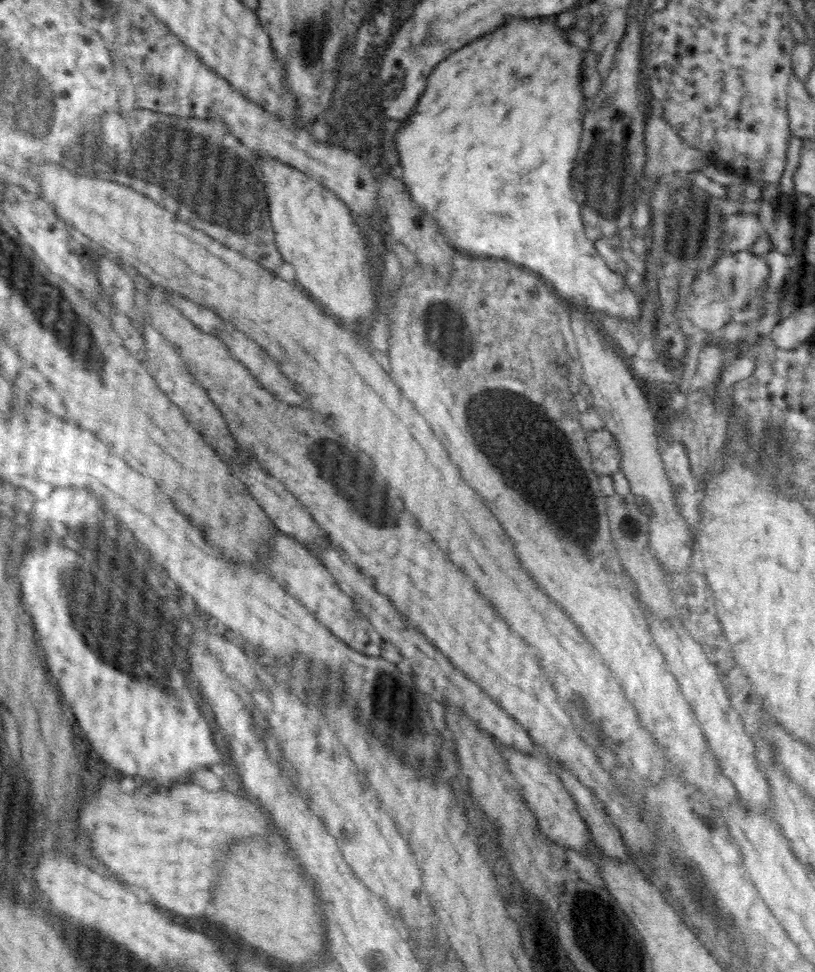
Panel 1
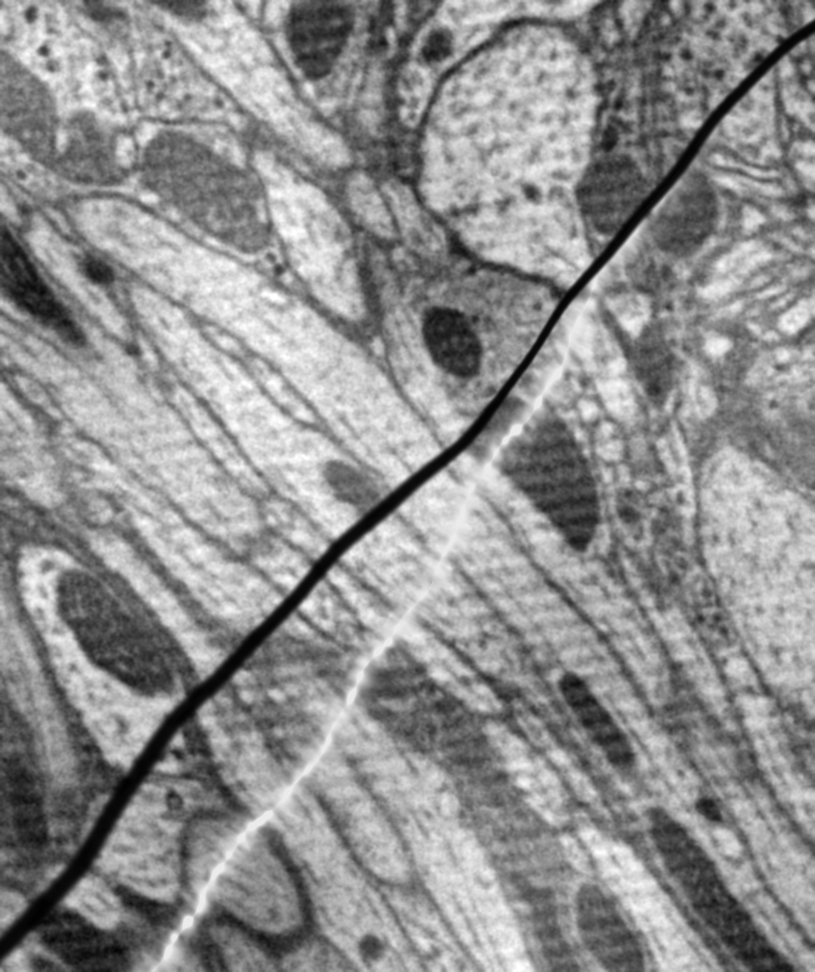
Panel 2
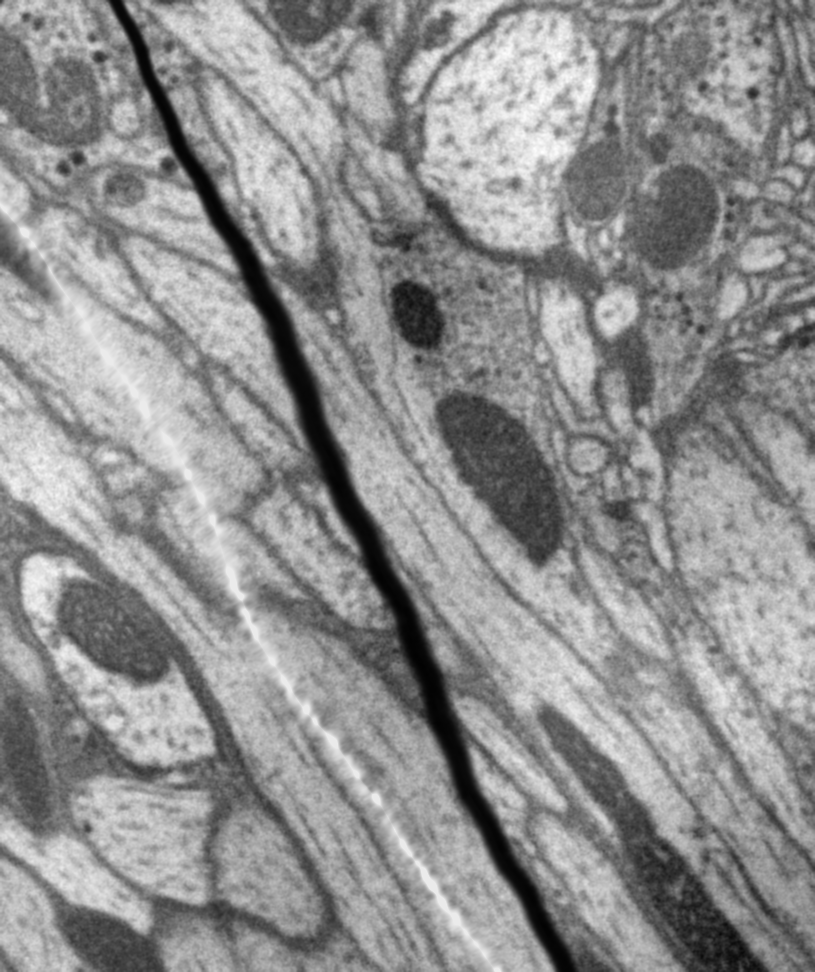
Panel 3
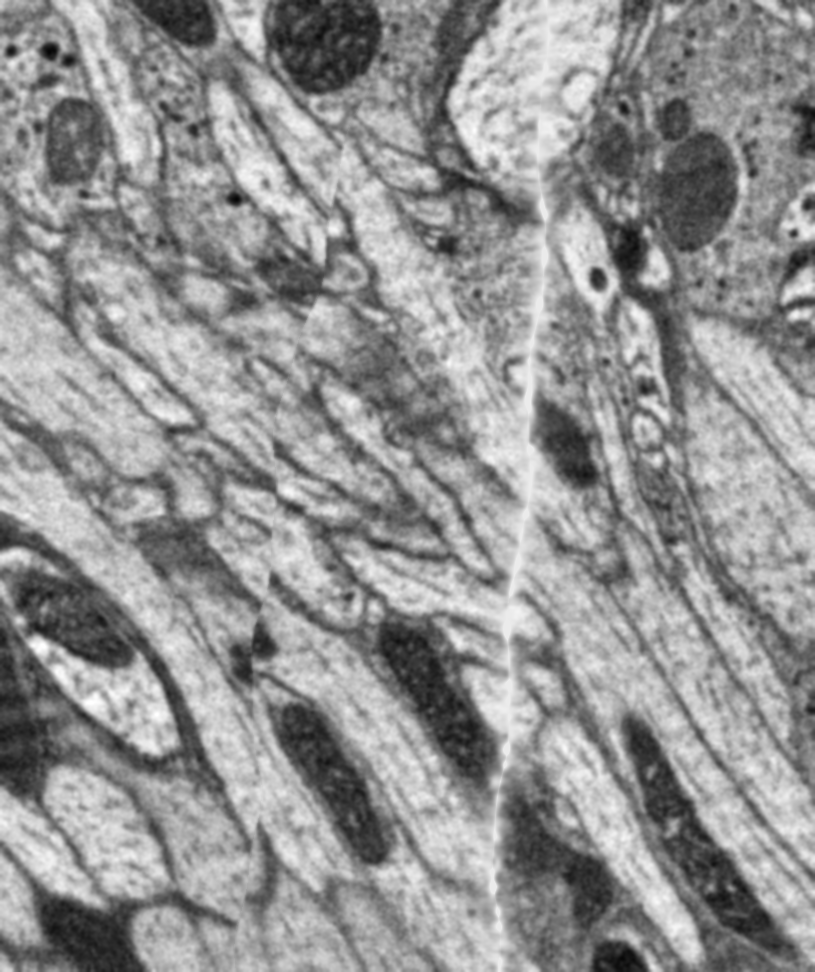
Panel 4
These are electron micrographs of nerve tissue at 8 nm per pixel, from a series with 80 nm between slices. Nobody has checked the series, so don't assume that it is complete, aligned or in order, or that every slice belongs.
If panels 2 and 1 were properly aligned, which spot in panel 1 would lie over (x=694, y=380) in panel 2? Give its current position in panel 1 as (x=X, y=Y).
(x=698, y=392)

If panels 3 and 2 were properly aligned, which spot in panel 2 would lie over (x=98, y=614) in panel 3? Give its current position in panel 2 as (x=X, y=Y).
(x=89, y=601)

